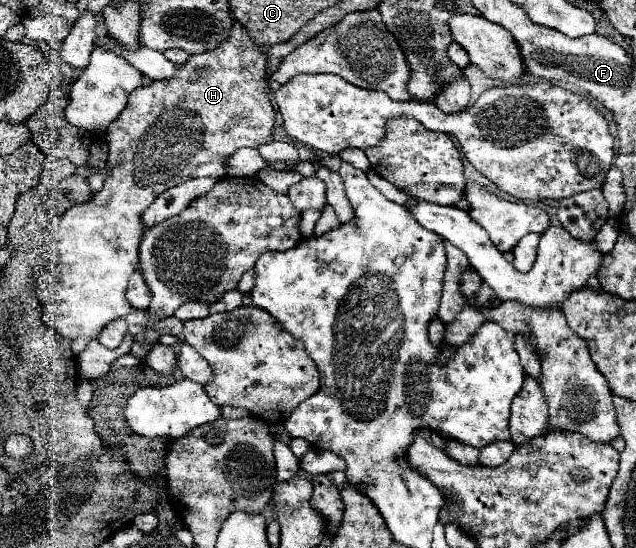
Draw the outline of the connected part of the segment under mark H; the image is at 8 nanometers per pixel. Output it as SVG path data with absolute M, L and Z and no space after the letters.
M234 23L230 35L226 41L222 41L218 45L218 49L214 51L206 51L206 53L198 53L198 55L190 55L190 59L174 73L174 77L170 79L160 79L160 81L152 81L150 85L142 85L138 89L134 89L130 93L130 99L128 99L128 105L126 109L122 111L122 115L118 117L118 121L114 121L108 129L106 129L106 141L108 141L108 161L110 161L110 175L108 179L104 181L104 187L92 197L92 201L88 201L86 205L74 205L70 211L66 211L62 217L58 217L58 221L54 221L54 225L46 227L46 233L48 233L48 247L52 249L52 253L56 253L56 257L38 257L36 265L32 265L32 275L38 275L34 285L32 285L32 291L34 291L34 297L38 299L40 303L40 319L46 327L52 327L56 329L62 337L68 337L68 339L76 339L80 335L84 337L90 337L90 339L96 339L100 329L114 321L114 319L120 319L120 317L126 317L130 311L132 311L132 305L130 301L126 299L124 291L126 291L126 285L128 285L128 279L130 275L138 269L138 247L140 247L140 241L142 241L142 235L144 235L144 225L142 225L142 213L144 209L158 197L162 195L166 189L182 183L182 181L188 181L188 179L196 179L196 177L224 177L226 175L226 159L230 153L234 153L236 149L240 147L260 147L262 143L268 143L272 141L272 123L274 123L274 107L268 99L268 83L266 83L266 47L260 47L256 45L248 31L240 25L240 23Z

